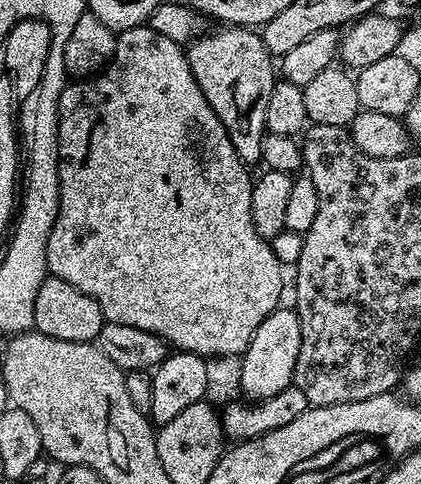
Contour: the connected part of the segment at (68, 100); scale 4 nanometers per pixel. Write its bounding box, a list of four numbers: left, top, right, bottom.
[45,26,284,358]

